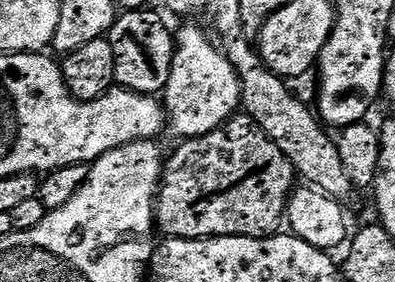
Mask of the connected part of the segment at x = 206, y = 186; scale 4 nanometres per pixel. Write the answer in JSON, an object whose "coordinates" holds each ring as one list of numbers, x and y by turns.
{"coordinates":[[232,116,226,123,217,127,213,132,201,135,200,138,189,138,178,143,175,151,170,151,169,157,163,163,163,177,159,179,159,188,155,200,155,221,160,235,167,238,269,238,280,233,285,222,285,211,292,193,291,181,296,181,297,175,291,162,263,135,263,130,252,118,246,116]]}

